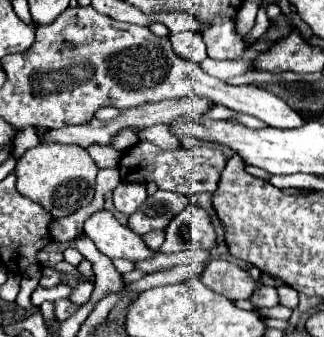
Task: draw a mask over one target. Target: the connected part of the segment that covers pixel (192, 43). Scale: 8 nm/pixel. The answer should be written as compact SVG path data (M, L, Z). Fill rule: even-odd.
M188 30L188 32L180 32L180 34L170 34L170 42L172 42L174 52L182 58L188 58L196 64L200 64L206 58L206 44L204 44L200 32Z

